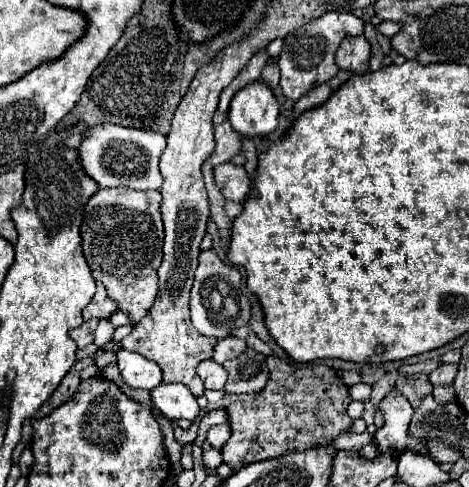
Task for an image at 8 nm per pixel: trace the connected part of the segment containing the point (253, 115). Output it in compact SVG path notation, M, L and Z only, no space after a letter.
M263 80L247 84L229 106L229 122L243 136L269 136L277 128L277 116L279 104Z

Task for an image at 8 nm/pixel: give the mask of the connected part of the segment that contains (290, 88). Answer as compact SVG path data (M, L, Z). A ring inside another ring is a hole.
M327 12L317 20L309 20L301 28L289 32L289 36L283 38L283 50L279 54L279 68L281 68L279 86L283 90L283 96L297 102L309 90L327 84L339 72L335 64L335 52L341 40L345 36L355 34L363 34L363 22L351 12Z

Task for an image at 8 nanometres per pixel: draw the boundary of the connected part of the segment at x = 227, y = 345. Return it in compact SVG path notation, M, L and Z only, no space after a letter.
M227 336L227 338L223 338L223 340L217 342L217 346L215 346L215 354L213 354L213 360L215 360L217 364L223 364L225 360L233 360L233 358L237 358L239 354L243 354L245 348L247 348L245 340L239 340L239 338Z

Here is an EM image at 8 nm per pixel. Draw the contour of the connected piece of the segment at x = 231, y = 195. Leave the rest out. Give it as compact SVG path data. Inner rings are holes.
M231 162L219 164L213 170L213 176L215 176L215 184L219 186L225 200L233 200L233 202L243 202L245 200L245 196L249 192L249 186L251 186L251 180L249 180L243 166L235 166Z

